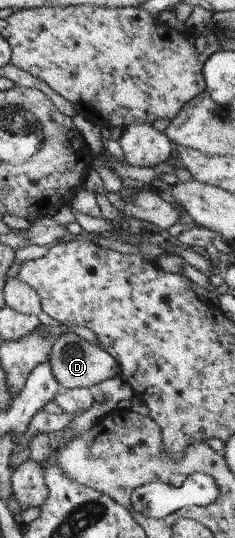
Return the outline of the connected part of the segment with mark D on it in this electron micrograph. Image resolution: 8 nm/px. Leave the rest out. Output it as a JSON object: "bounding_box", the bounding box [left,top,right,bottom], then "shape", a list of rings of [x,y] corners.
{"bounding_box":[47,333,119,389],"shape":[[[74,333],[61,334],[53,342],[47,364],[56,382],[66,389],[94,389],[102,380],[118,377],[119,374],[118,363],[105,350]]]}

